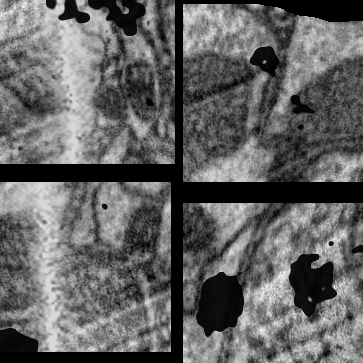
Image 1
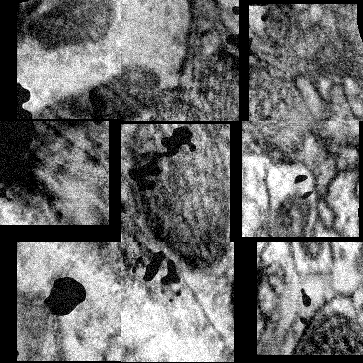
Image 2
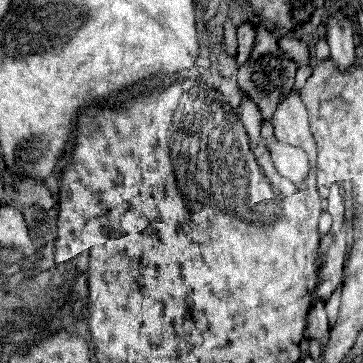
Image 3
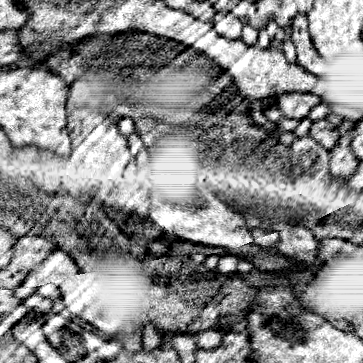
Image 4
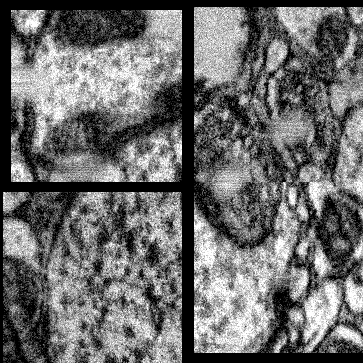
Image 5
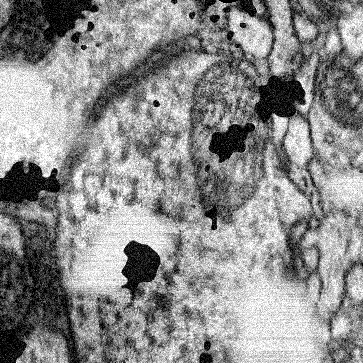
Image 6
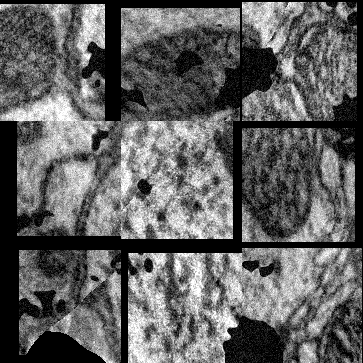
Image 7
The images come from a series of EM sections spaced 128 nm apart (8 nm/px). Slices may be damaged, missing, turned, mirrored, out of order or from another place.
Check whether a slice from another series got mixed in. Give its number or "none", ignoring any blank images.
4

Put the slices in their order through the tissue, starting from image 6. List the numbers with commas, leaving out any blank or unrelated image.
6, 3, 5, 2, 7, 1

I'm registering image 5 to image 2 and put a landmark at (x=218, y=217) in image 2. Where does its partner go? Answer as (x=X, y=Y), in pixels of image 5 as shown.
(x=271, y=211)

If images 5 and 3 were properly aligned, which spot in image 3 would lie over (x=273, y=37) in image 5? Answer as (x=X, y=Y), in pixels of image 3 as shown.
(x=244, y=32)

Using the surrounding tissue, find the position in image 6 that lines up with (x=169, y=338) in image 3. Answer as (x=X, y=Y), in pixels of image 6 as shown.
(x=144, y=340)

